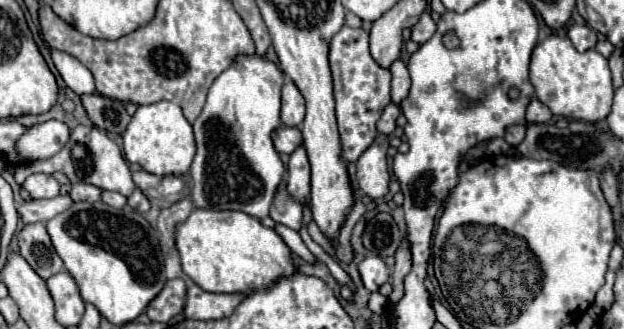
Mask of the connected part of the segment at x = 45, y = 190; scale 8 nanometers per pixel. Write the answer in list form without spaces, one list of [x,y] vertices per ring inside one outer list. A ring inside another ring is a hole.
[[[35,173],[29,175],[23,183],[23,189],[31,195],[31,199],[51,199],[59,195],[59,181],[53,175],[45,175],[45,173]]]

